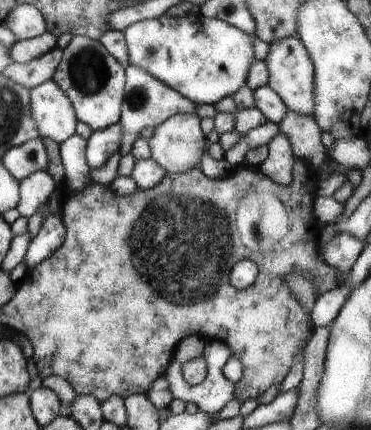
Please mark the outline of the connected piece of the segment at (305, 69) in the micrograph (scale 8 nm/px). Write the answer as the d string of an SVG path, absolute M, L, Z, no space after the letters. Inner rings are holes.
M285 36L281 40L275 40L268 44L269 52L265 58L269 72L269 86L274 90L285 103L285 106L301 116L314 116L313 108L315 108L315 94L313 94L313 86L315 86L315 70L313 60L309 56L309 52L305 45L297 36Z

